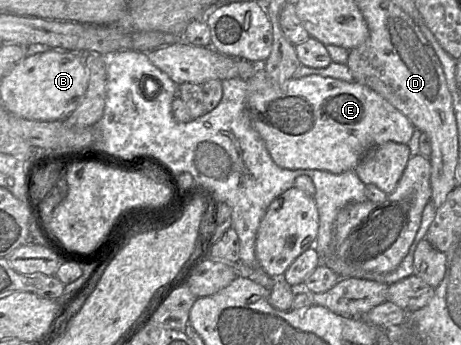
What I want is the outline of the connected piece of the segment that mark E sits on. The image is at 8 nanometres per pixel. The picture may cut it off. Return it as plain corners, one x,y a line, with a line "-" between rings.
262,65
245,81
251,125
281,168
341,174
354,170
372,147
389,141
408,144
415,129
386,99
357,81
308,75
279,85
268,77

